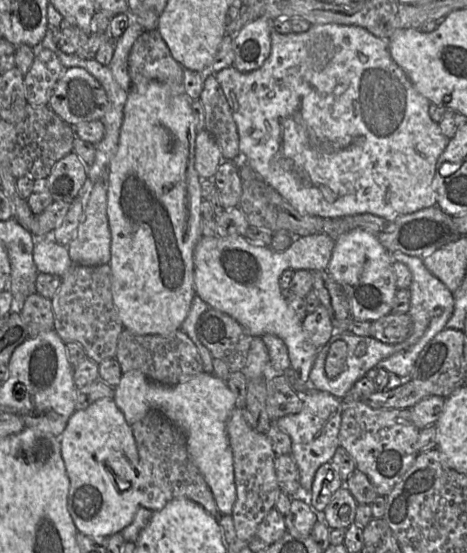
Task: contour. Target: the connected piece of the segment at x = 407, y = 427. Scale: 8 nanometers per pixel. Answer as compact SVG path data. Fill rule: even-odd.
M363 401L352 402L343 406L339 445L353 458L356 469L368 477L377 494L387 497L418 455L417 441L419 431L412 421L411 410L409 408L373 409Z

